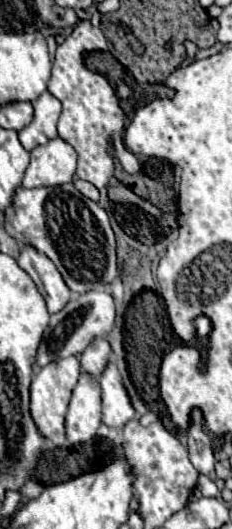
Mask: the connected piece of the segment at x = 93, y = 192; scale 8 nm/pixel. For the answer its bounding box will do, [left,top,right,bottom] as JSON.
[74,178,98,202]

